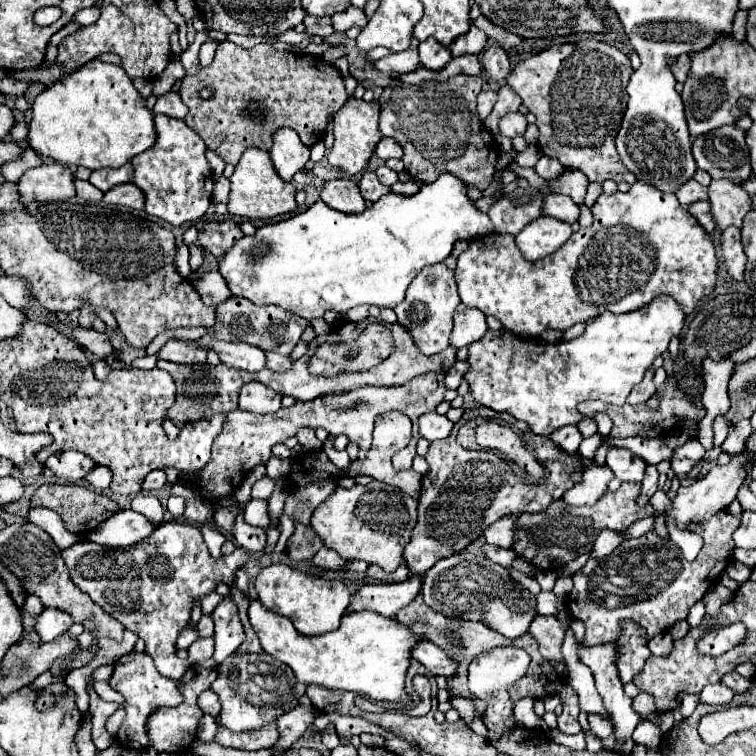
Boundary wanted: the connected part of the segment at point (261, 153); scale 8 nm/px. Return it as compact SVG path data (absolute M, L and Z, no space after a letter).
M248 148L240 162L236 164L234 174L230 176L230 200L228 200L228 212L242 216L242 218L274 218L278 214L286 214L296 210L296 188L292 182L280 180L278 172L274 170L274 164L270 160L270 154L260 148Z

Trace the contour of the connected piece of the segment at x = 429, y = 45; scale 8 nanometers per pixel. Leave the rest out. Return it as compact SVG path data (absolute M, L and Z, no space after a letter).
M428 38L428 40L420 42L418 52L420 52L420 64L428 70L440 70L452 60L450 50L434 38Z

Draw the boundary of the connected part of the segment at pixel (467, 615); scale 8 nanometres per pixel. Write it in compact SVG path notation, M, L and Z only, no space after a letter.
M472 544L472 548L472 552L462 550L460 554L442 558L426 572L422 588L424 602L444 616L478 620L508 638L526 634L532 618L536 616L536 598L526 588L518 588L518 582L510 572L486 558L478 544Z

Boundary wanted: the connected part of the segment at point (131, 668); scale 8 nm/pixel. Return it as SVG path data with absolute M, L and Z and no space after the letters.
M130 652L130 654L124 654L122 658L116 660L114 664L114 674L110 678L110 686L120 692L128 706L126 706L126 720L122 724L122 728L118 730L118 740L124 748L130 748L130 750L144 750L148 746L148 734L146 734L146 720L152 712L156 712L156 708L166 708L166 706L178 706L184 698L176 686L174 680L162 676L156 668L154 668L154 662L152 658L142 652Z

